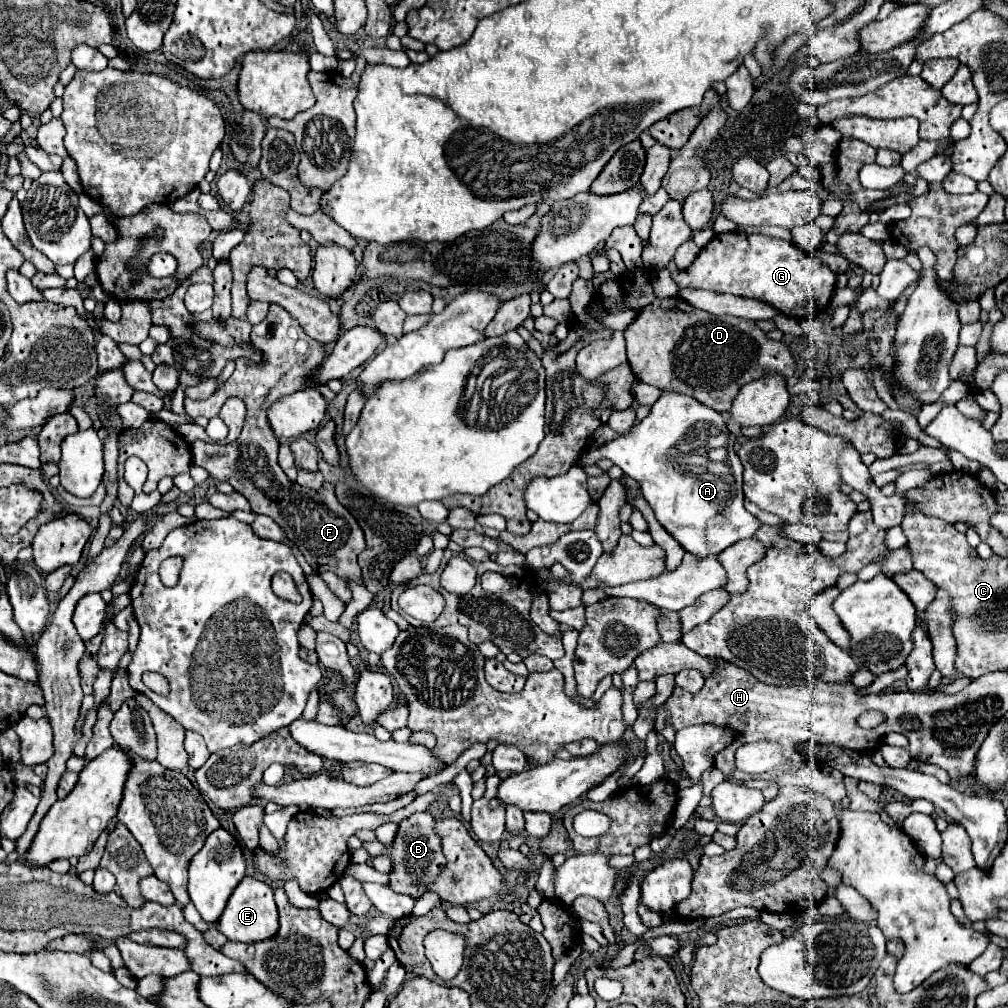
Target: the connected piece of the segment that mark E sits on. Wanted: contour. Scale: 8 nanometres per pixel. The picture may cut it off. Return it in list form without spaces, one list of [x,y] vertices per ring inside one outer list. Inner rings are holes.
[[[247,875],[241,885],[237,885],[237,889],[233,891],[233,895],[227,901],[225,911],[221,913],[221,917],[215,923],[217,931],[221,931],[229,941],[243,941],[243,943],[253,943],[253,941],[263,941],[273,937],[273,933],[277,933],[277,907],[273,901],[273,889]]]

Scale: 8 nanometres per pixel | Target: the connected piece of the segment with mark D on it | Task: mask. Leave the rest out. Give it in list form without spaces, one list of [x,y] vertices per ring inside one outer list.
[[[681,297],[657,299],[651,305],[643,307],[641,313],[635,317],[635,321],[625,329],[625,341],[627,341],[627,359],[637,379],[659,389],[681,391],[719,413],[727,413],[731,409],[731,401],[745,383],[761,379],[769,373],[779,373],[785,379],[791,379],[795,377],[797,371],[795,357],[791,355],[789,347],[783,341],[771,341],[757,327],[757,323],[731,315],[711,315],[707,311],[691,307]]]

